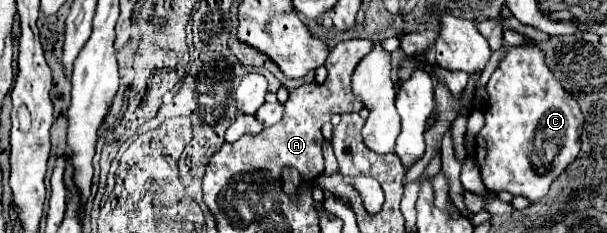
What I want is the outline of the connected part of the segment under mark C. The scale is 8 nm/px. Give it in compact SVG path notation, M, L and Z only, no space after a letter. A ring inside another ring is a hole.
M528 41L518 47L508 47L508 53L492 73L486 91L488 101L482 107L484 127L476 135L476 159L480 165L482 183L494 191L510 191L512 195L522 195L530 203L540 201L548 195L552 181L556 181L580 153L580 129L584 123L582 111L576 99L560 85L552 69L548 69L544 51Z

